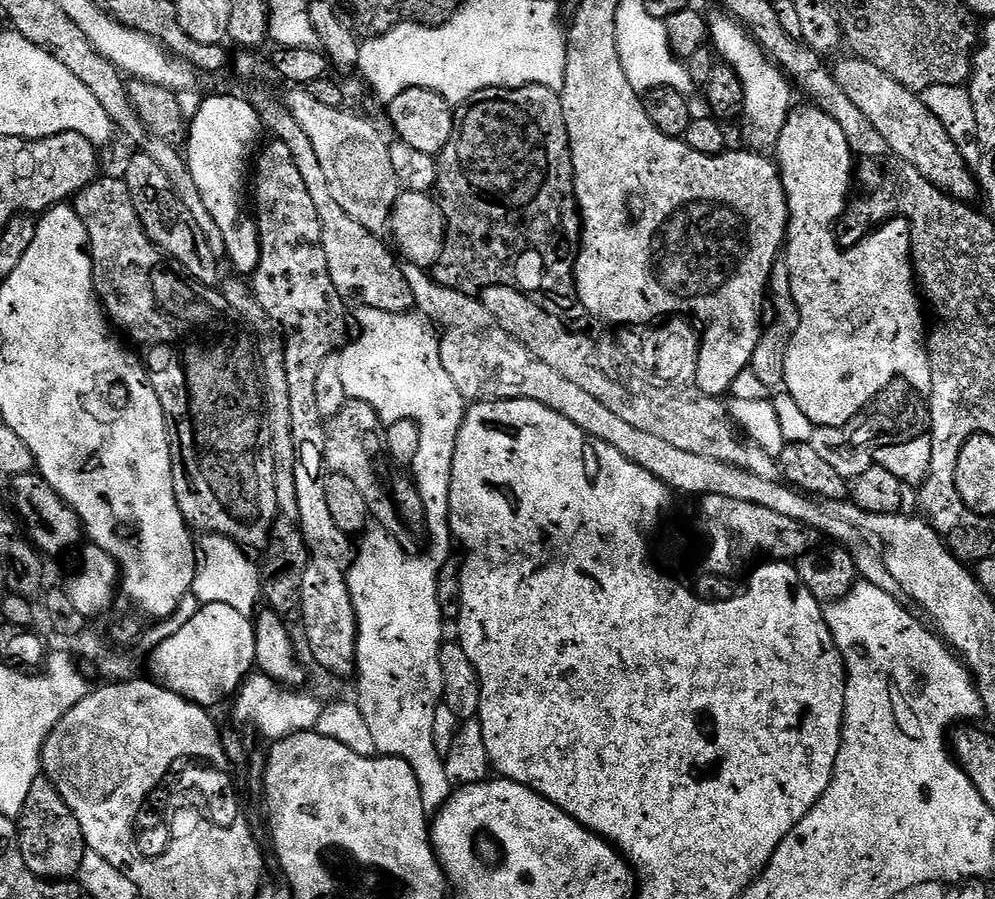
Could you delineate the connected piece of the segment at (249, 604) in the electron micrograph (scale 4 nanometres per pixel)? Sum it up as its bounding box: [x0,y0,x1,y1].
[191,533,264,618]

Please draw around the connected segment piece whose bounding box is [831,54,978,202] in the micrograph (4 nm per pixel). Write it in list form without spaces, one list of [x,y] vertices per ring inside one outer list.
[[[845,55],[845,60],[831,65],[834,78],[846,95],[866,118],[874,125],[874,130],[886,138],[889,153],[893,157],[910,162],[935,188],[941,188],[955,200],[975,201],[978,196],[978,180],[973,169],[964,161],[960,147],[946,134],[942,122],[934,118],[934,114],[924,105],[917,93],[911,92],[902,82],[894,82],[886,74],[886,70],[878,70],[874,62],[866,62],[858,56]]]

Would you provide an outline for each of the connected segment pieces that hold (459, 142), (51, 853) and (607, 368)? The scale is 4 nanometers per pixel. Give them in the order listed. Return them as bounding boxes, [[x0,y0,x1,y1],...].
[[431,85,582,317],[18,774,86,878],[582,318,738,460]]

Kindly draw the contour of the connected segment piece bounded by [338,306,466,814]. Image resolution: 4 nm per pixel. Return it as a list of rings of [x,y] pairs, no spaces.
[[[363,306],[356,311],[354,322],[355,325],[357,322],[359,332],[352,342],[350,340],[343,345],[339,353],[338,377],[342,380],[347,399],[372,406],[385,425],[412,420],[420,428],[421,446],[410,472],[424,503],[424,522],[430,543],[427,545],[428,553],[422,556],[403,548],[379,526],[373,527],[373,532],[368,530],[363,533],[364,541],[358,544],[348,574],[358,630],[355,671],[360,676],[360,689],[354,696],[354,703],[362,710],[362,718],[366,718],[366,727],[374,738],[377,753],[407,762],[410,770],[414,770],[414,778],[418,778],[425,813],[435,814],[448,803],[454,791],[454,785],[447,777],[442,752],[436,749],[436,707],[441,707],[443,694],[439,652],[446,640],[444,616],[440,613],[440,571],[448,560],[448,547],[454,544],[452,529],[448,527],[450,474],[466,401],[458,386],[454,386],[454,378],[446,374],[446,366],[442,366],[438,330],[428,316],[413,311],[390,314]]]

